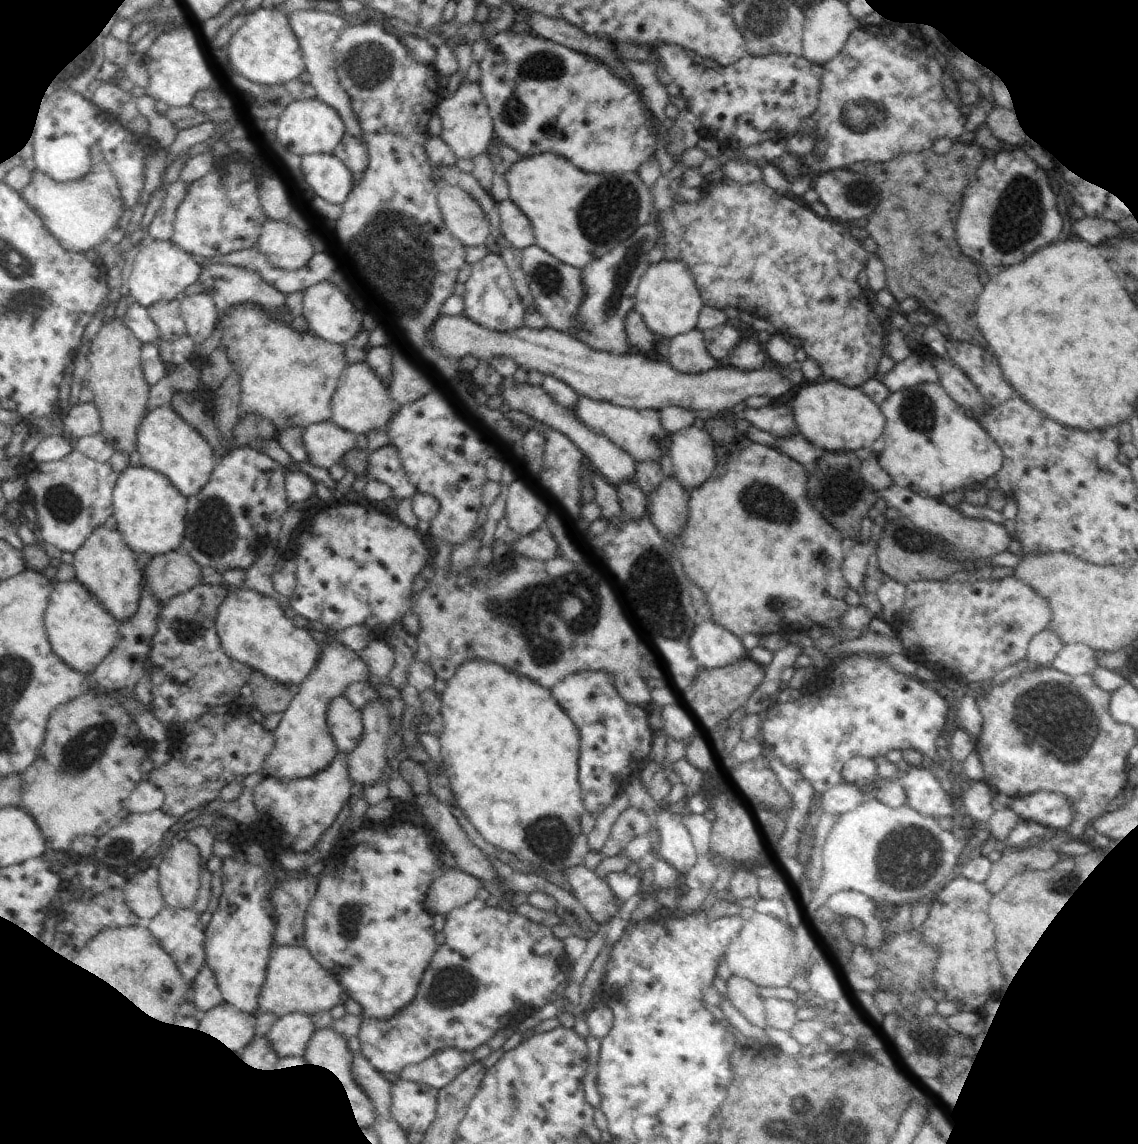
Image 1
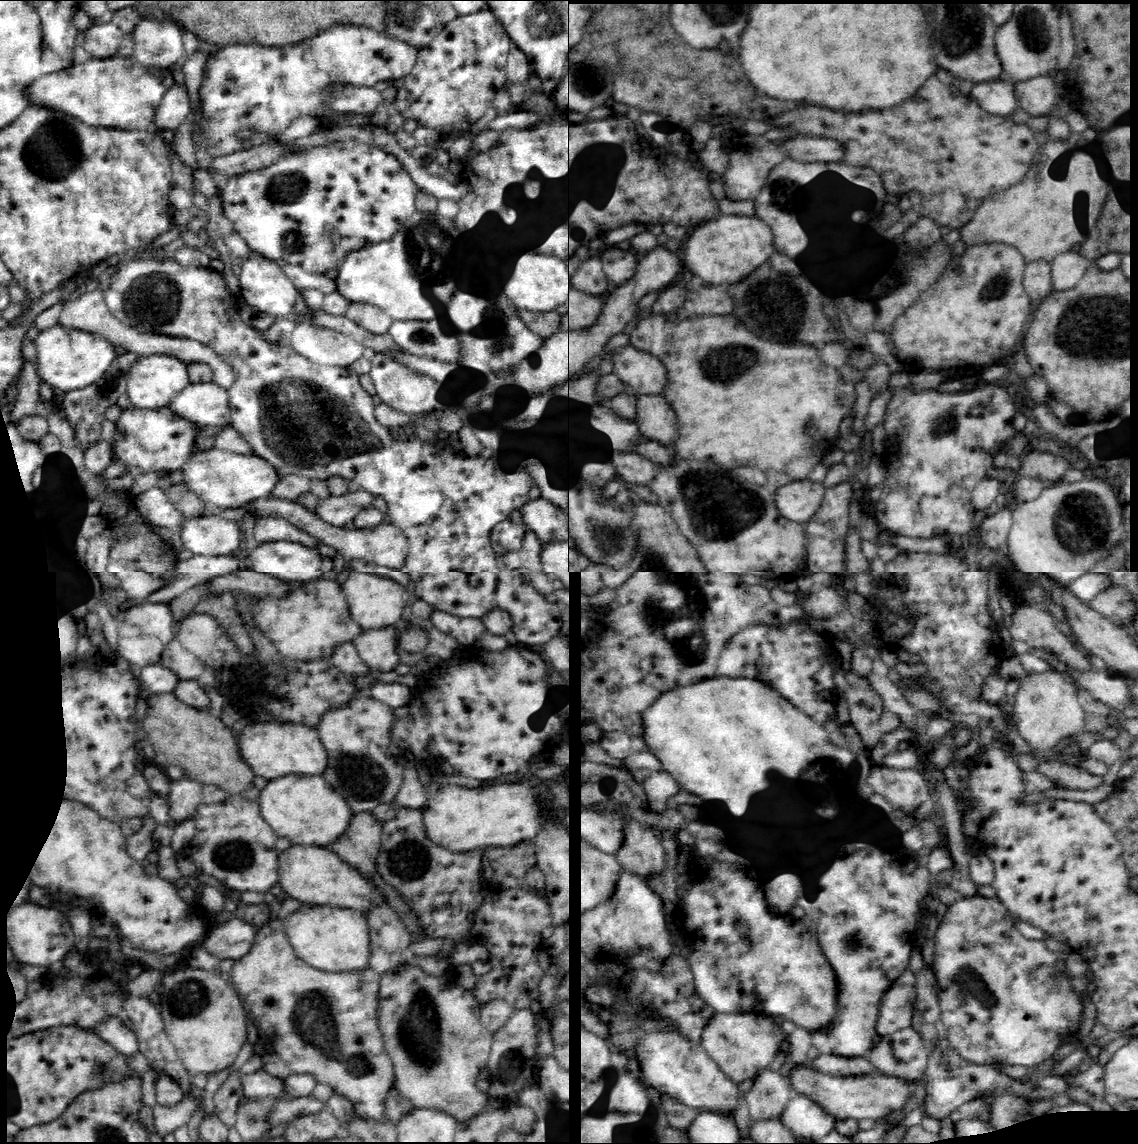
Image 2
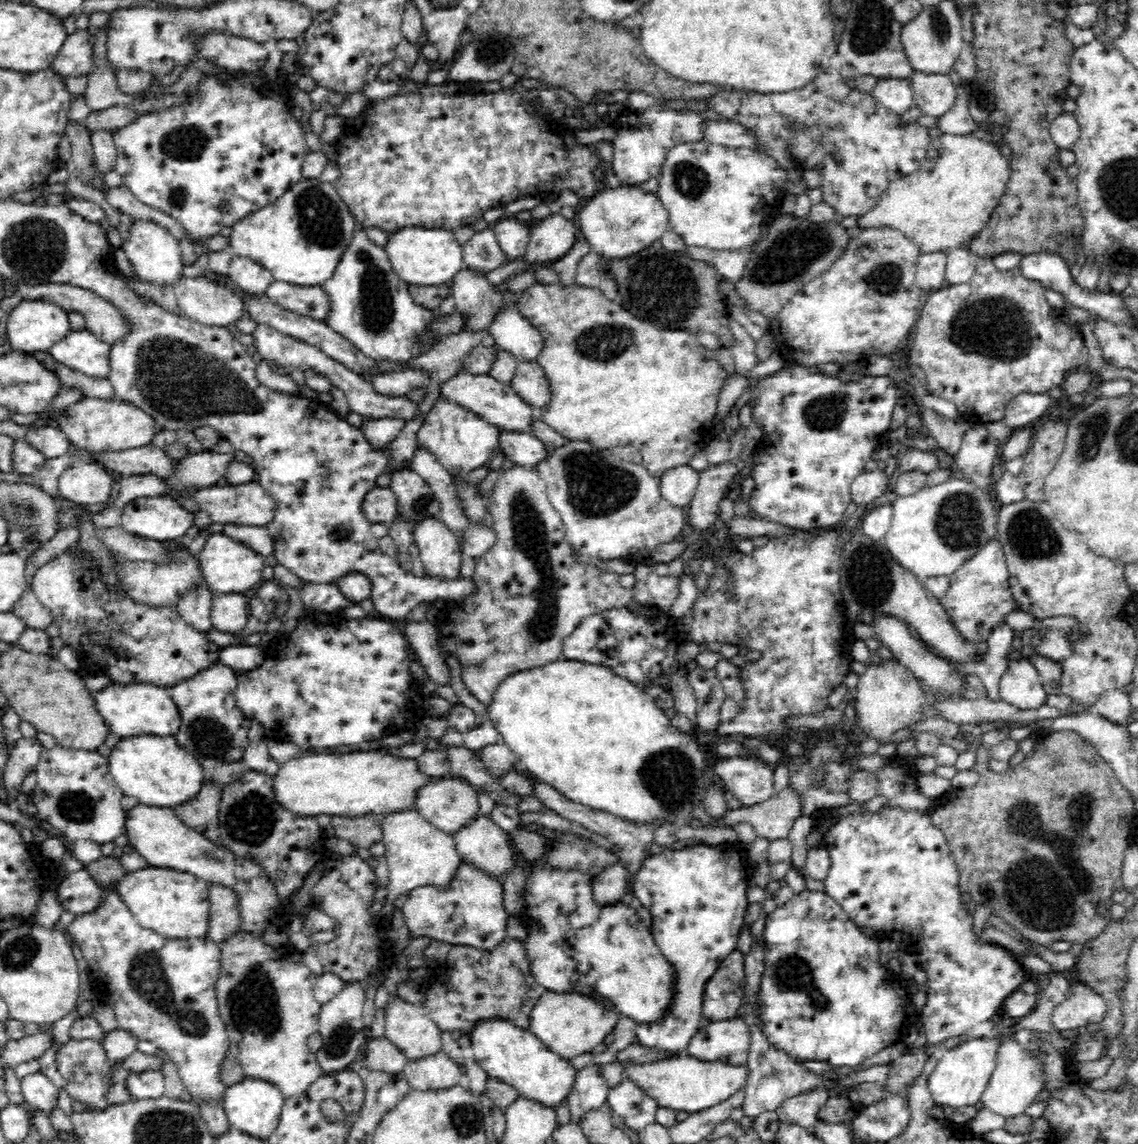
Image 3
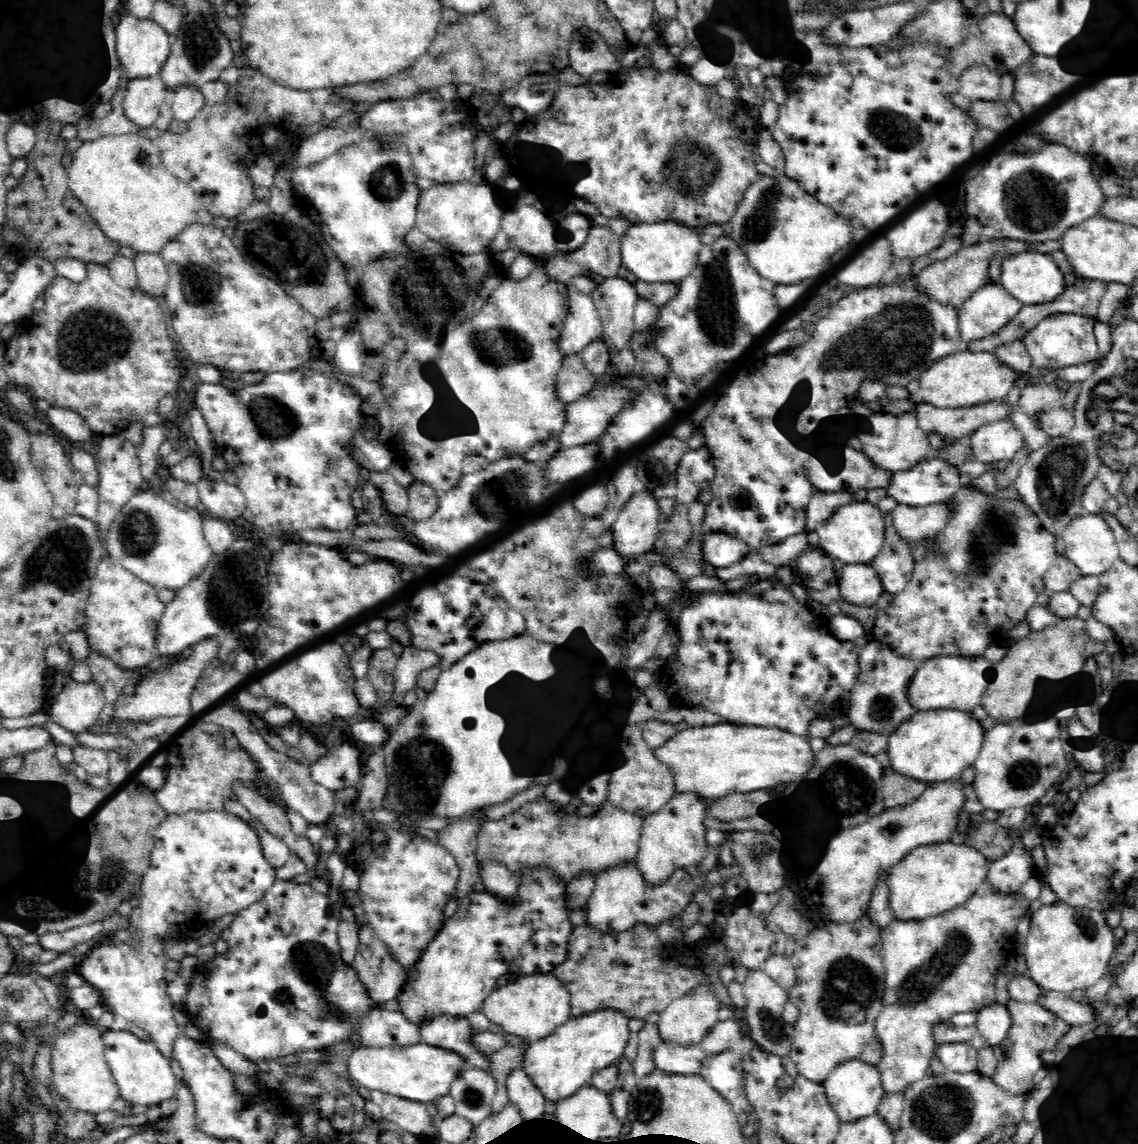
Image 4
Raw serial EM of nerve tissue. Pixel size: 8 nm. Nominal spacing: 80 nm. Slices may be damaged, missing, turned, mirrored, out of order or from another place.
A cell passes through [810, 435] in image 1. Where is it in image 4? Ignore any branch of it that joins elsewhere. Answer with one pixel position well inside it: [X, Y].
[465, 217]

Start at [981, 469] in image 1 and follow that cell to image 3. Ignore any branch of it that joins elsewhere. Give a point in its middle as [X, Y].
[715, 197]

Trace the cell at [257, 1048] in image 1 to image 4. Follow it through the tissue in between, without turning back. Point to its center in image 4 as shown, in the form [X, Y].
[499, 1128]

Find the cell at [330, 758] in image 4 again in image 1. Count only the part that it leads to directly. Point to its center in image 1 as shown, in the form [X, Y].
[590, 891]

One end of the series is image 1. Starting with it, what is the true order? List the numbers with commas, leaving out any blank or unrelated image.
1, 2, 3, 4

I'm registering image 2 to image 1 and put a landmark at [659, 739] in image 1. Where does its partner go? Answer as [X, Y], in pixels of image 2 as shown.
[831, 633]

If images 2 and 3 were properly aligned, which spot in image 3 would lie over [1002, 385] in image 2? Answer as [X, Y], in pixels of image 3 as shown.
[886, 381]

